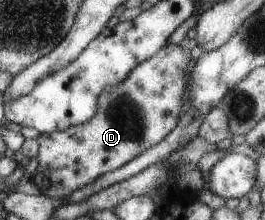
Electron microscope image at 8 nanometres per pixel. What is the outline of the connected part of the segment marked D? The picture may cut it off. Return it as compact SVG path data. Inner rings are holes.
M163 45L152 57L137 63L126 75L125 78L122 78L119 82L116 82L113 86L108 86L107 89L101 91L96 98L96 109L94 110L93 116L87 120L87 122L82 122L81 124L71 125L65 127L63 130L56 131L55 133L43 133L40 134L37 138L38 142L38 153L36 154L36 159L38 165L35 169L34 174L31 177L31 180L34 182L34 185L37 189L40 190L41 195L45 195L46 197L57 199L68 197L73 190L77 190L85 184L89 184L95 180L98 176L105 174L105 172L109 172L111 170L115 170L115 168L129 162L132 158L135 158L138 154L141 154L144 150L147 150L149 146L153 146L153 144L157 144L160 140L163 140L178 121L179 110L181 110L182 100L181 94L183 94L183 90L187 88L186 85L186 76L188 74L188 69L190 68L193 59L189 57L190 50L184 49L181 45Z

